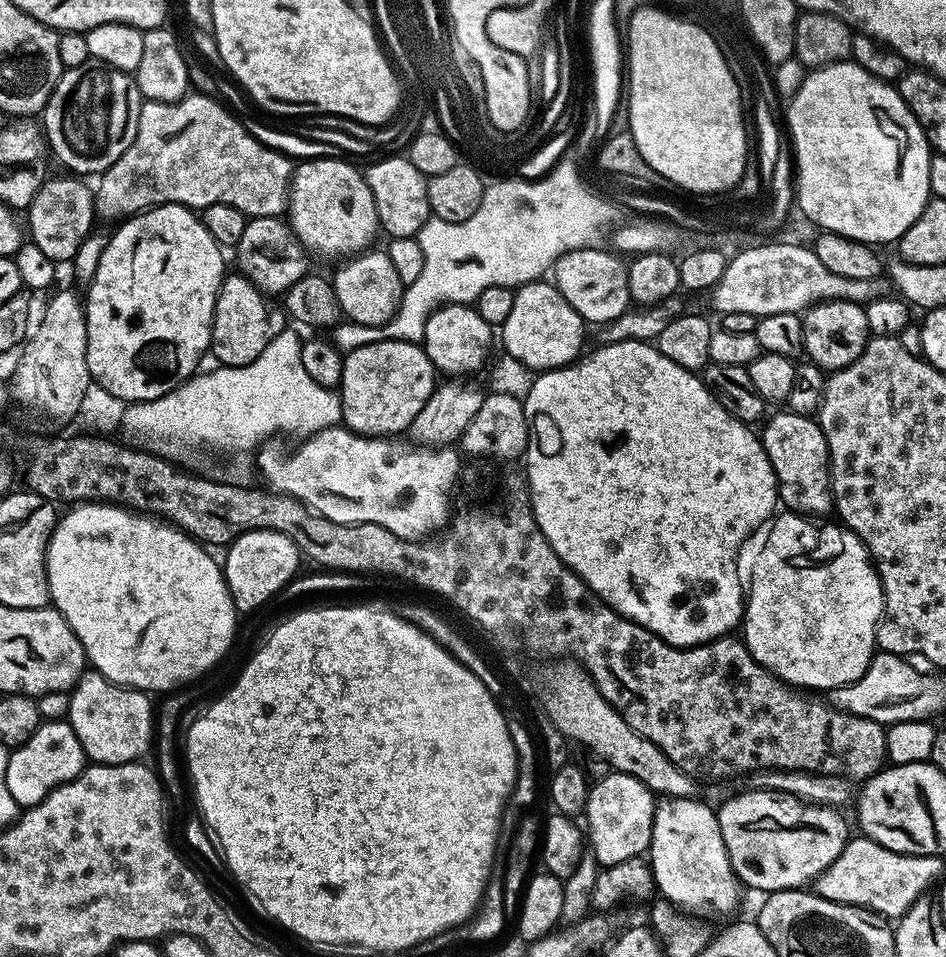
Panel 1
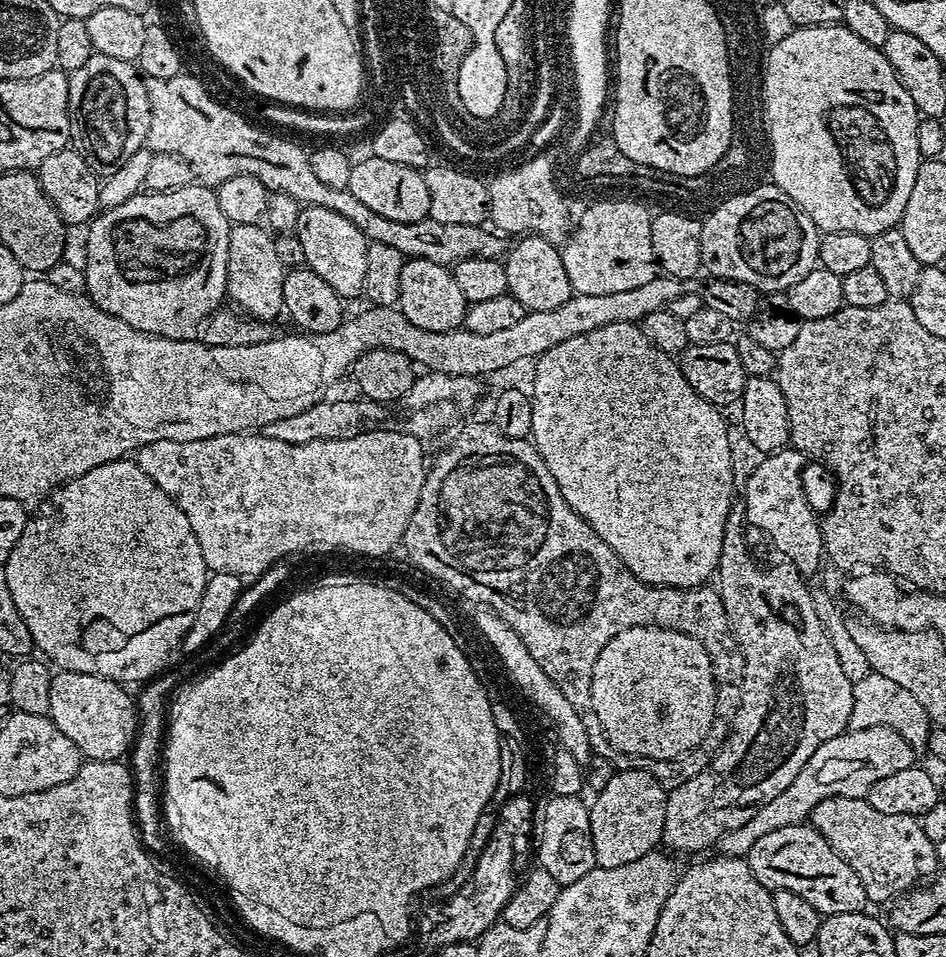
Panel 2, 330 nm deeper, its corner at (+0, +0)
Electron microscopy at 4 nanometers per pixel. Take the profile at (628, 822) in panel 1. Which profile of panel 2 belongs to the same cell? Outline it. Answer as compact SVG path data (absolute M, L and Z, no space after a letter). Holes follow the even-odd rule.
M643 768L616 770L606 788L595 793L588 813L596 863L602 868L638 862L661 843L666 818L666 789Z

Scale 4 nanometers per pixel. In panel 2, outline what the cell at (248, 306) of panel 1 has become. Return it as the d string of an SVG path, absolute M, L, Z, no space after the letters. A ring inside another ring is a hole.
M263 223L234 224L230 227L230 254L226 258L226 296L229 301L233 300L237 304L235 307L245 317L261 322L272 322L276 315L284 312L282 286L286 269L280 261L276 241L277 237Z

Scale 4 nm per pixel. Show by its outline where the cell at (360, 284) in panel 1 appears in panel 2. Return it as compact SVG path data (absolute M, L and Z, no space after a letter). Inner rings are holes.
M301 207L298 226L294 233L302 242L304 262L322 282L330 286L342 298L359 297L362 282L366 278L366 250L370 241L348 218L325 208Z

